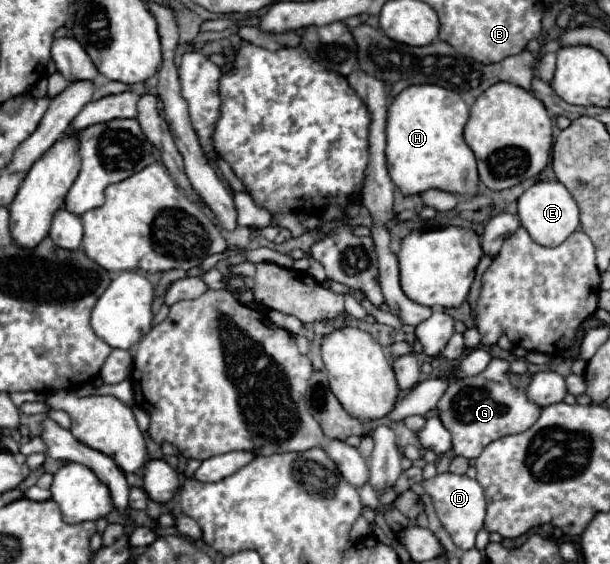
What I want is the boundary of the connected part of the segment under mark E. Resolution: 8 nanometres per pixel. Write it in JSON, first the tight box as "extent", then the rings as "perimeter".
{"extent":[518,181,580,247],"perimeter":[[[540,181],[526,189],[518,199],[518,217],[530,237],[544,247],[556,247],[564,243],[580,227],[580,211],[574,197],[558,181]]]}

